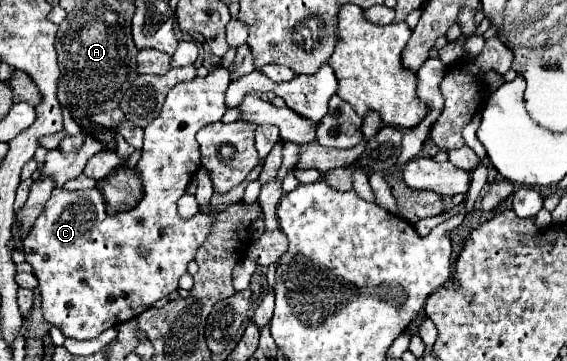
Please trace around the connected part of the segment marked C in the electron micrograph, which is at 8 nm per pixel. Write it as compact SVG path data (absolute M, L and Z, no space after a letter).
M216 68L204 78L194 78L190 82L180 82L174 86L164 102L158 118L154 118L144 128L144 148L135 170L142 178L142 200L132 210L122 210L116 214L106 212L106 200L98 188L68 192L64 188L54 188L50 200L46 202L36 224L24 240L26 262L32 264L34 274L40 282L42 312L44 318L62 328L64 336L76 340L90 340L120 322L136 318L156 300L168 296L178 288L178 278L186 272L190 260L198 246L206 240L210 224L214 218L208 214L196 214L190 220L182 220L176 212L178 198L186 192L188 182L200 164L200 146L196 142L196 132L216 122L224 116L226 104L222 102L224 92L230 84L230 72L226 68Z

